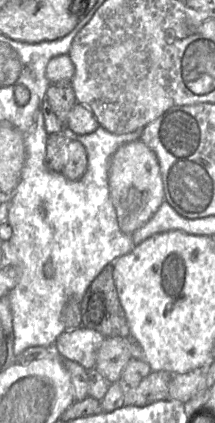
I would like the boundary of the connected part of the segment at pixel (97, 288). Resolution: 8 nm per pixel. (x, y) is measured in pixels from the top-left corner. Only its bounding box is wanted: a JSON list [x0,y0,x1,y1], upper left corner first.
[80,265,129,337]

